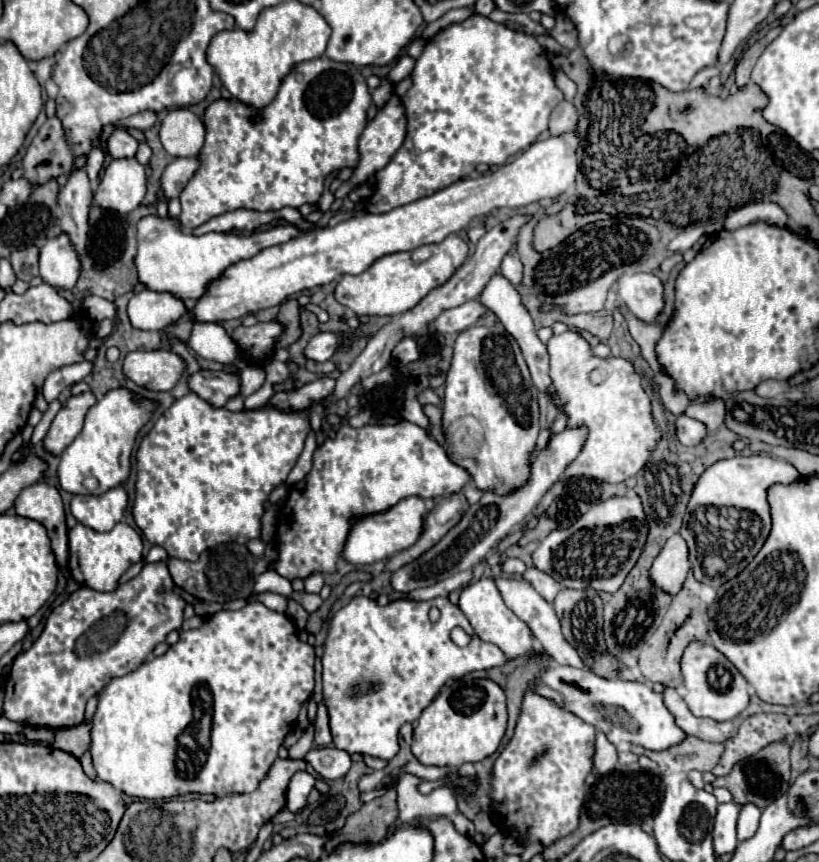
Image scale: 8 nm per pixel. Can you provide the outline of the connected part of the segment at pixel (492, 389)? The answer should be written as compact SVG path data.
M473 326L463 330L455 340L455 354L445 382L443 398L443 434L447 440L447 456L465 468L483 492L513 492L529 480L529 458L535 450L539 436L539 390L533 386L527 364L513 336L497 326Z

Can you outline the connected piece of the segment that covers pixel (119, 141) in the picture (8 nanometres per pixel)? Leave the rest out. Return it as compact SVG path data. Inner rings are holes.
M115 130L115 132L107 138L105 152L111 154L113 158L135 156L135 152L137 152L137 140L135 140L133 136L129 136L125 130Z

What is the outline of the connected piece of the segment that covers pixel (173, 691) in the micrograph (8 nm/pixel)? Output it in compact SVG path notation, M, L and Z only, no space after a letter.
M261 602L247 604L241 610L233 610L233 612L221 610L221 612L205 618L205 622L197 630L181 632L179 642L173 644L163 656L143 662L137 670L129 672L127 676L113 678L103 688L103 692L99 694L99 704L97 704L97 712L93 716L93 730L91 730L91 736L93 736L91 756L93 756L97 778L113 784L117 790L125 792L127 796L149 798L149 800L173 798L173 796L191 794L191 792L213 794L213 796L231 796L231 794L253 792L261 784L261 780L267 776L273 762L277 760L277 750L283 744L285 736L295 726L301 704L313 694L313 688L315 688L313 662L315 662L313 646L309 646L297 638L295 624L289 620L289 616L273 612L267 606L263 606Z

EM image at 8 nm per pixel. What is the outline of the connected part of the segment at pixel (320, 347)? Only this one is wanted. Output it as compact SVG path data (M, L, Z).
M319 332L317 336L311 338L311 342L305 346L303 354L307 360L315 360L315 362L327 362L339 344L339 336L333 332Z

